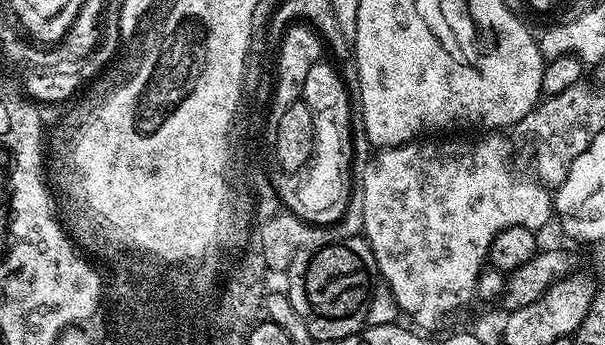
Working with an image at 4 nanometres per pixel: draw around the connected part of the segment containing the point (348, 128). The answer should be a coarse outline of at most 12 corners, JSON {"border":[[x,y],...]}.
{"border":[[331,62],[310,65],[300,99],[314,149],[294,214],[328,227],[352,184],[350,92]]}

